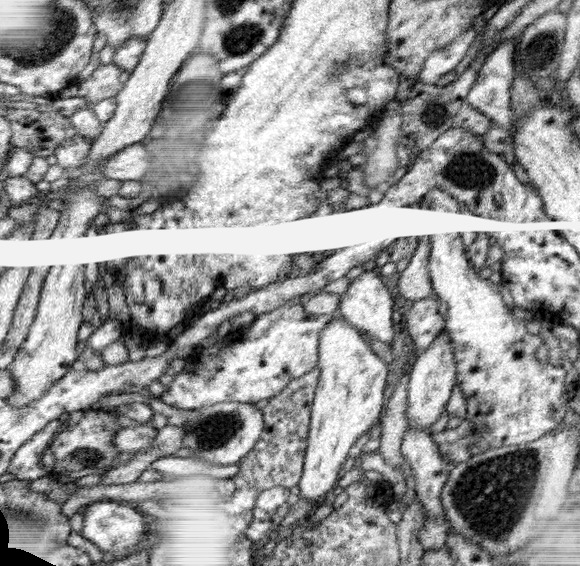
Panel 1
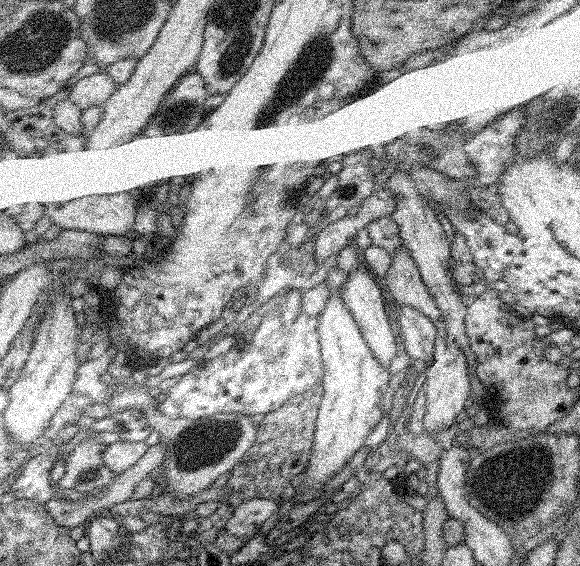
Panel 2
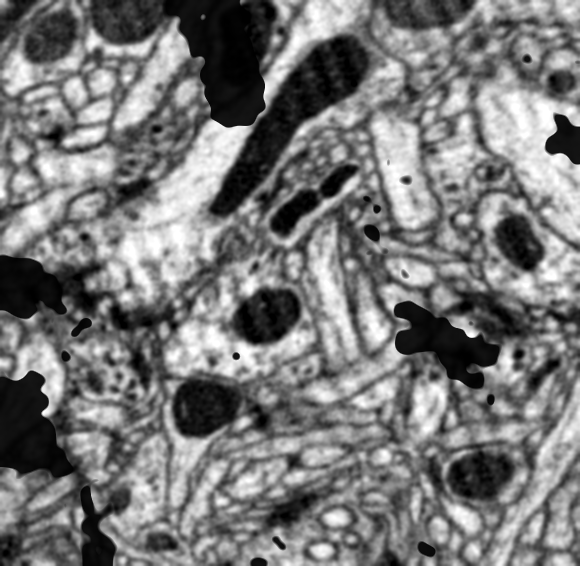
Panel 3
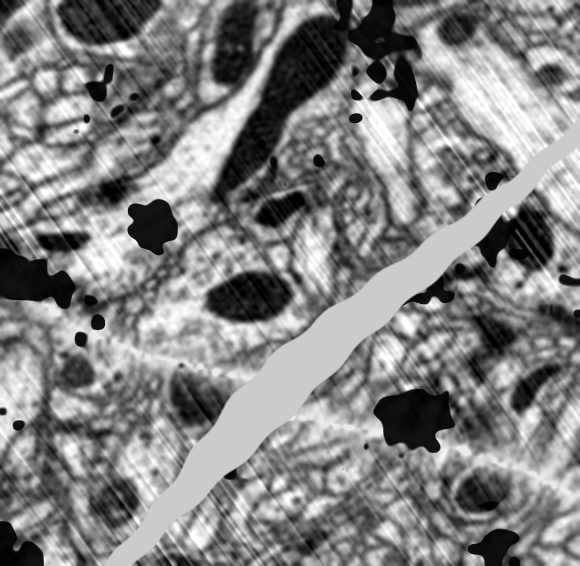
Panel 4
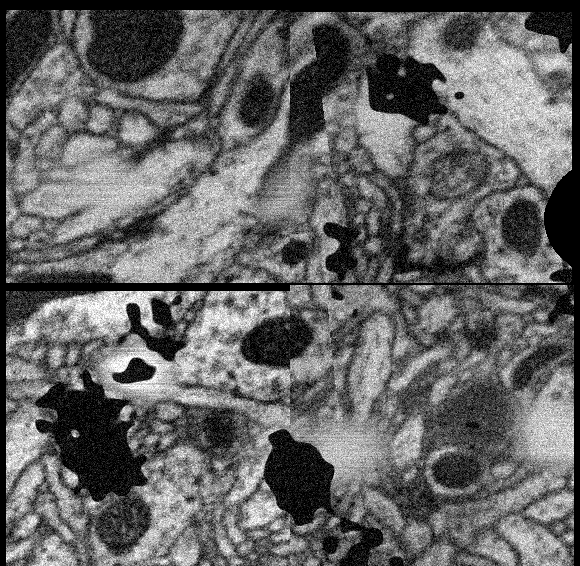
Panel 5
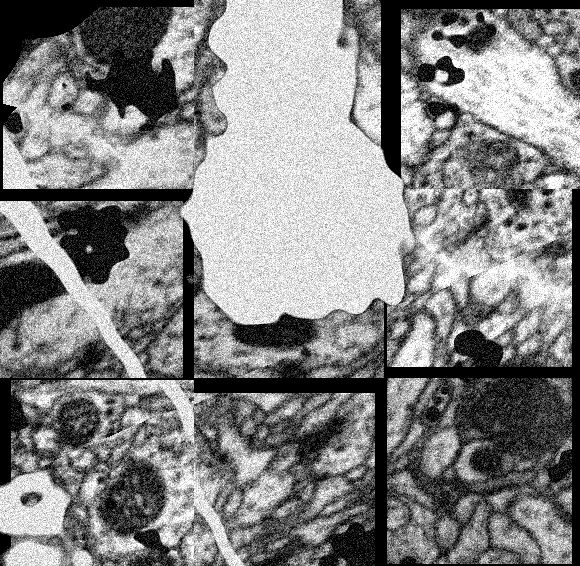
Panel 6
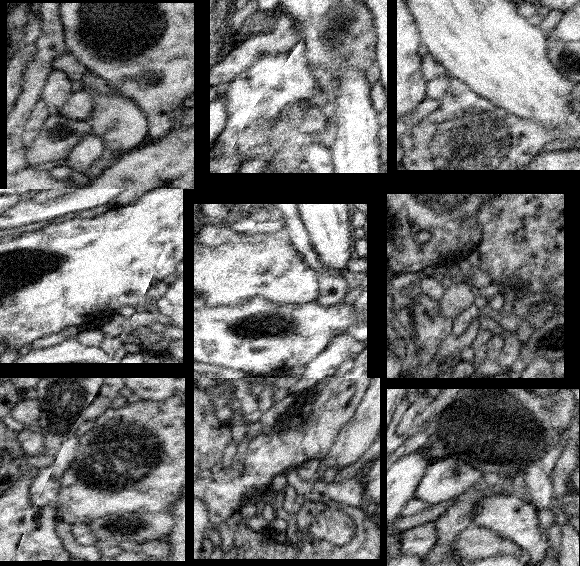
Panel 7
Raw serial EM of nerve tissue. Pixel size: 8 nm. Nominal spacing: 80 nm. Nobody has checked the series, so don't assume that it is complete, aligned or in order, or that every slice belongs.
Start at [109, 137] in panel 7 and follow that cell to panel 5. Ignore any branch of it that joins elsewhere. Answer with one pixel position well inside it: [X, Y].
[134, 128]

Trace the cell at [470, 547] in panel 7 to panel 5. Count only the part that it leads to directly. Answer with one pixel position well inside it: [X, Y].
[490, 544]

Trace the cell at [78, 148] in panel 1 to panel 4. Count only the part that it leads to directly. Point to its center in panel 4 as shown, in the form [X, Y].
[61, 136]

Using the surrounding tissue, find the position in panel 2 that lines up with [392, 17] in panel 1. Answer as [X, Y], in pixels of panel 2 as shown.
[359, 13]

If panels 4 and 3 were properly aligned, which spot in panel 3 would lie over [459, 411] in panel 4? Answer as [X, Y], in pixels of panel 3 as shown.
[462, 398]

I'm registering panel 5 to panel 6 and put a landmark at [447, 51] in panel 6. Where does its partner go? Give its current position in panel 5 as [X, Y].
[430, 40]

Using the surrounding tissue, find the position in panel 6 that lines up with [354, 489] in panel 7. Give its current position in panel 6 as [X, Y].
[403, 477]

